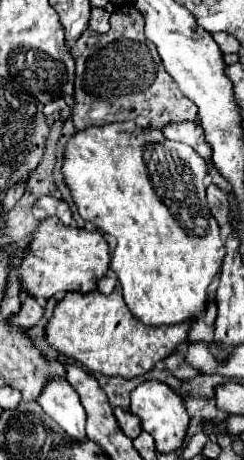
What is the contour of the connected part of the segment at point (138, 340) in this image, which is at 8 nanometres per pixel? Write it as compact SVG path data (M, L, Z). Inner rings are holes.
M74 291L66 293L56 303L56 309L46 325L46 341L52 349L82 363L90 371L118 375L124 379L150 371L158 361L166 359L176 345L186 341L186 333L188 323L178 323L172 327L144 327L144 323L132 317L120 291L114 291L110 297L100 291L92 291L88 295Z

